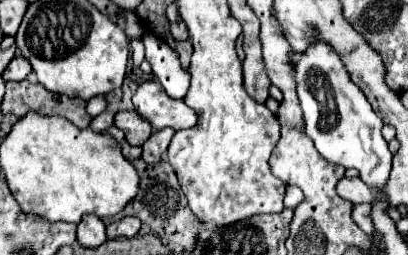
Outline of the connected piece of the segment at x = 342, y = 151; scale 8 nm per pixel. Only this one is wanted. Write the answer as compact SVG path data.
M314 43L296 63L298 99L304 111L306 135L314 141L318 153L328 161L342 167L360 171L360 179L370 187L382 187L390 175L392 153L380 129L382 119L372 111L368 99L350 81L340 57L326 45Z

